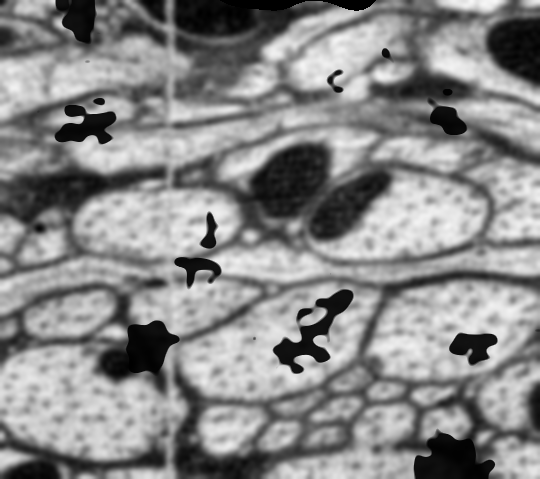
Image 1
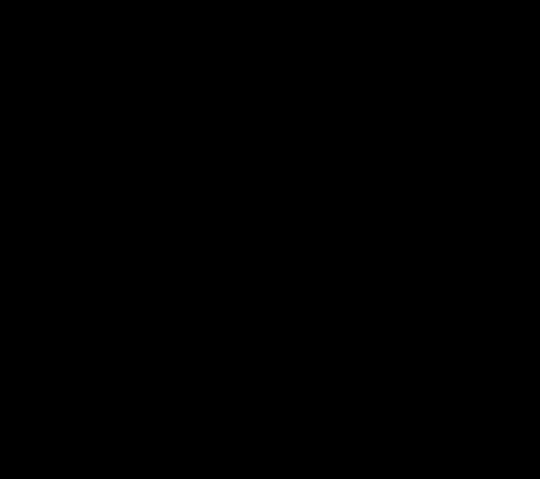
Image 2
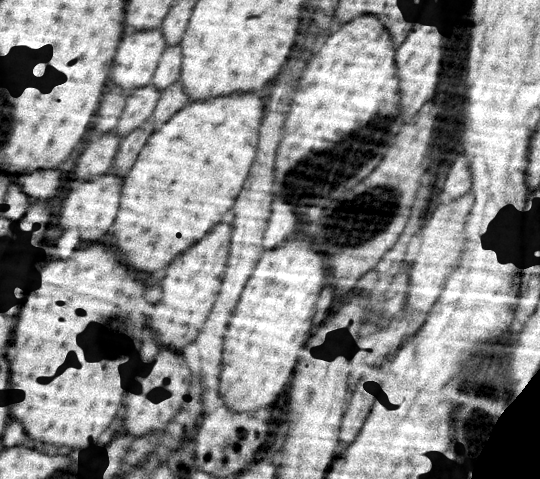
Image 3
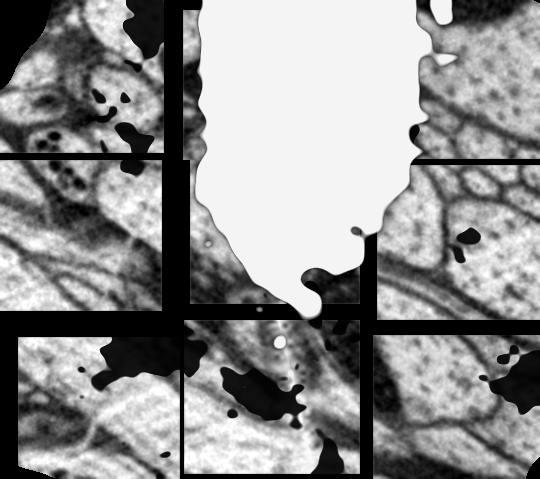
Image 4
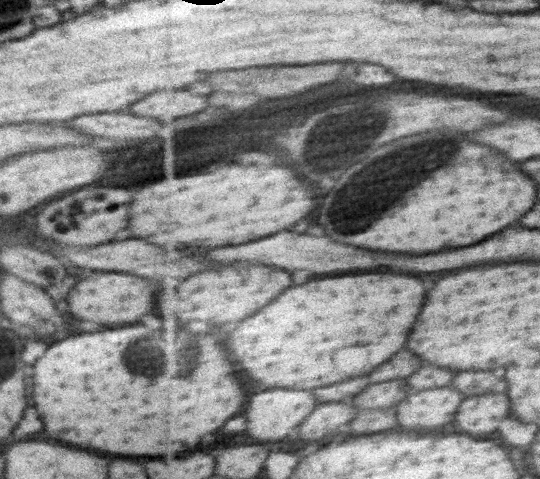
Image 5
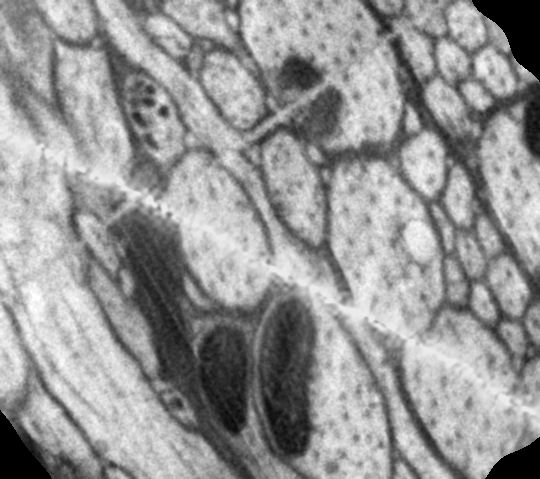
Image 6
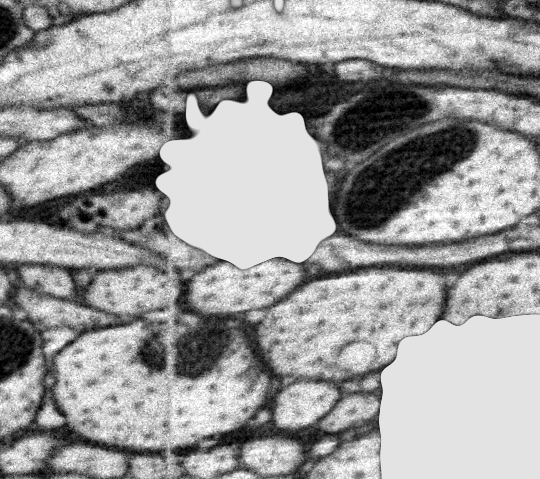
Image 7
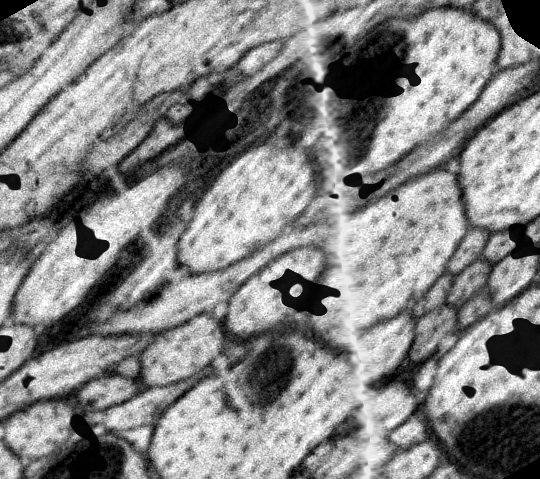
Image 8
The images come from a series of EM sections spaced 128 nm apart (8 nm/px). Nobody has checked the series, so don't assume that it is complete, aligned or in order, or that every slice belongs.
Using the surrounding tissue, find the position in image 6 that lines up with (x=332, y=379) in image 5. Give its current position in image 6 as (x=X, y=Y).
(x=424, y=212)

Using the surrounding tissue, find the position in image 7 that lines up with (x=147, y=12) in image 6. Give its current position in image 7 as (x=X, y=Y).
(x=8, y=270)

